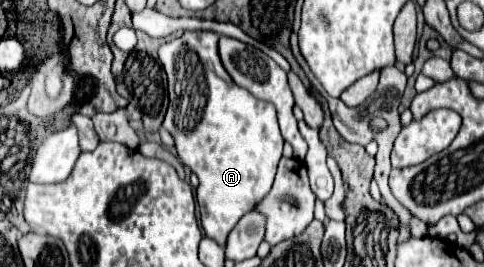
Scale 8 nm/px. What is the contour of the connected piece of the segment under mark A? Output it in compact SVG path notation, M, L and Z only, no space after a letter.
M184 32L174 42L164 44L158 50L158 56L168 74L170 94L170 104L162 126L174 136L178 158L182 160L182 164L186 164L198 176L195 198L204 234L224 246L224 240L238 224L238 220L246 212L254 210L272 188L284 144L278 130L276 110L272 104L254 98L248 90L236 86L232 80L224 80L216 74L216 68L222 66L218 60L220 56L216 32Z

